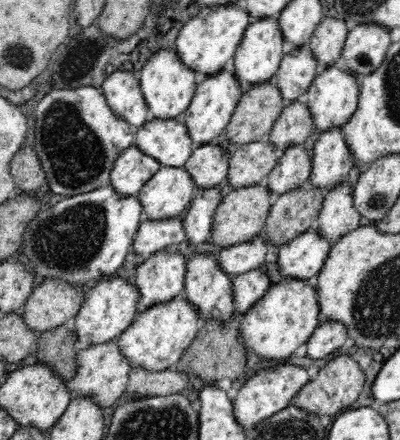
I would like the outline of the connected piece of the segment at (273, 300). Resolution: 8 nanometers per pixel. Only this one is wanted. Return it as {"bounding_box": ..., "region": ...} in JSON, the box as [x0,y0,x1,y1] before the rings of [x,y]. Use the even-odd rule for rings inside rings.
{"bounding_box":[238,279,321,362],"region":[[[282,279],[278,284],[271,285],[266,294],[240,318],[238,341],[253,362],[287,362],[301,344],[309,341],[310,335],[321,324],[319,313],[315,279]]]}

